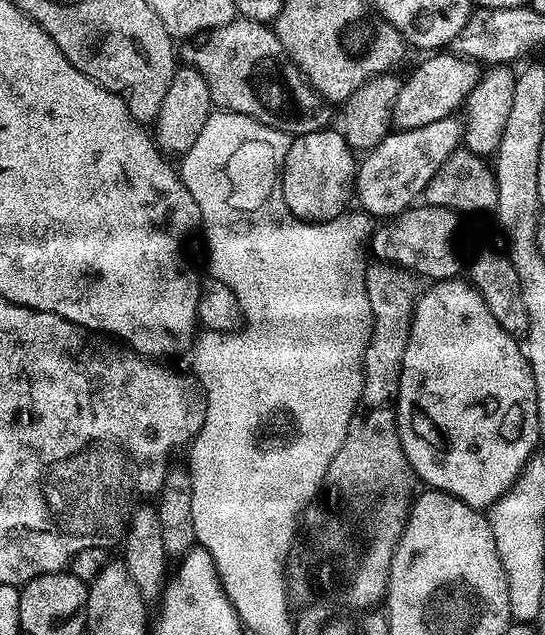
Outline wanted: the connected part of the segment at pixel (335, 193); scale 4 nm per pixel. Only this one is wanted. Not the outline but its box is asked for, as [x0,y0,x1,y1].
[281,129,358,222]

